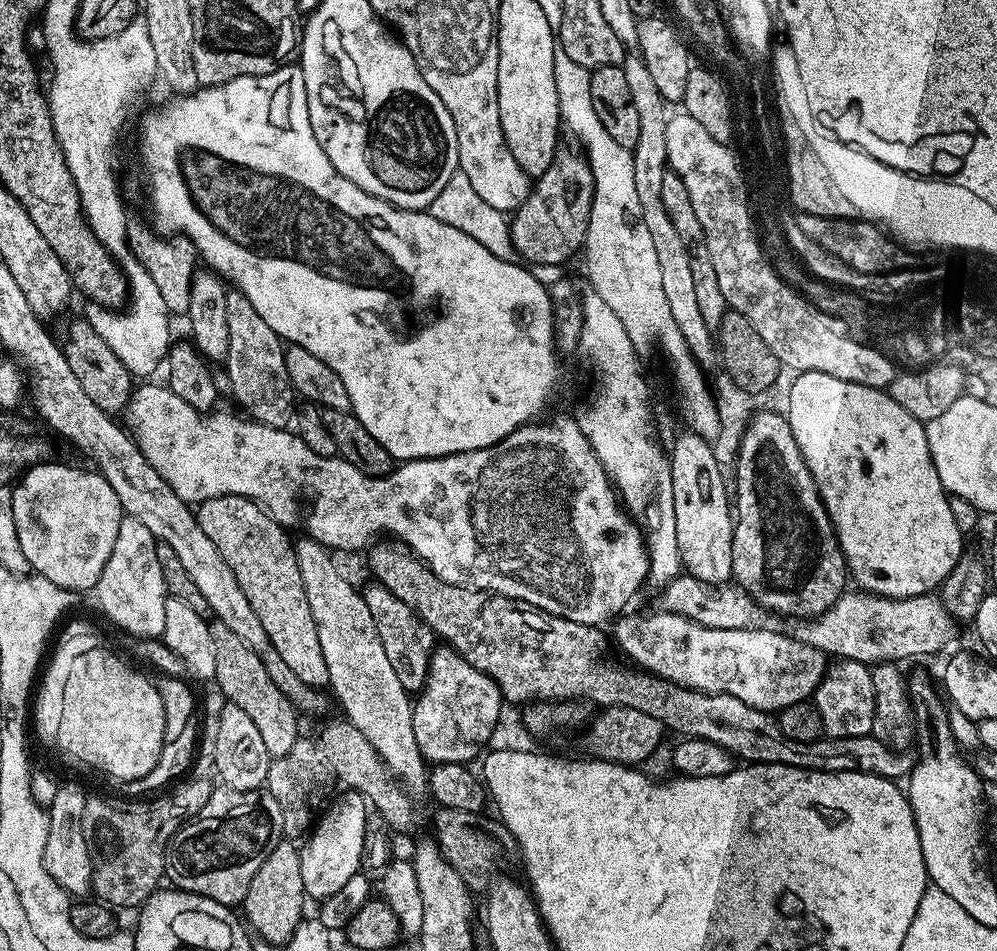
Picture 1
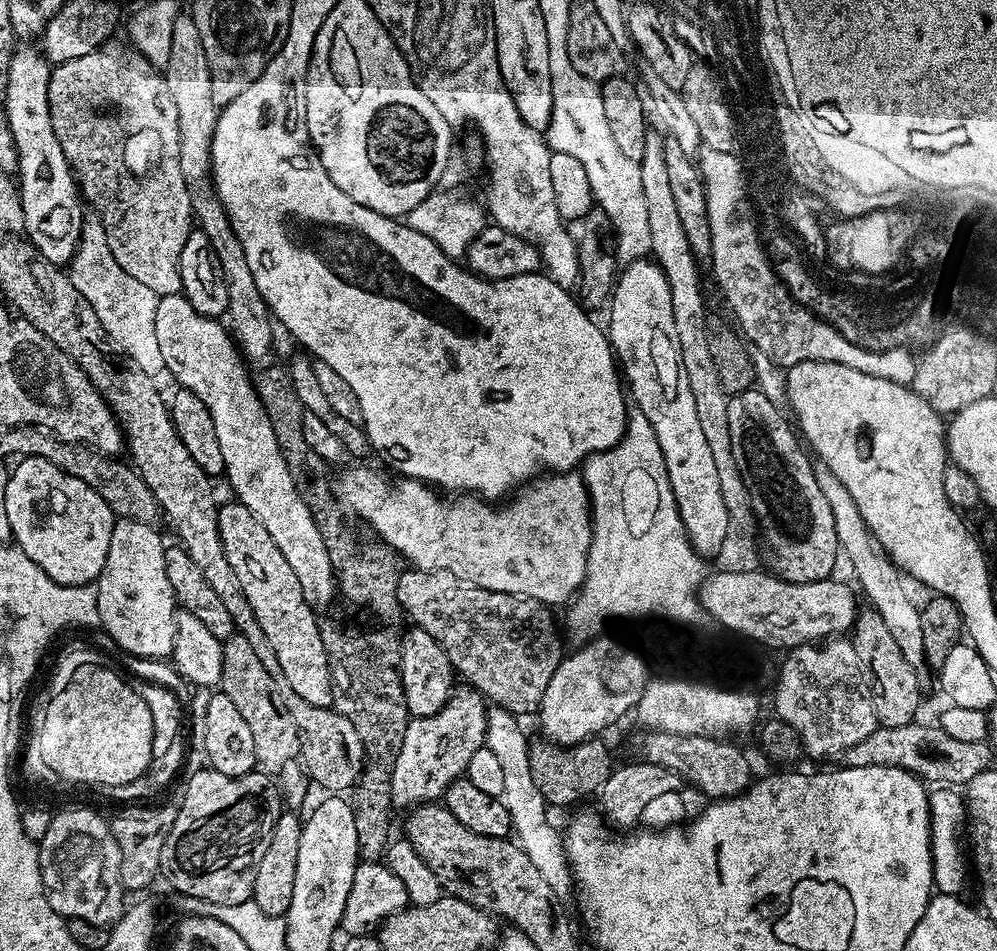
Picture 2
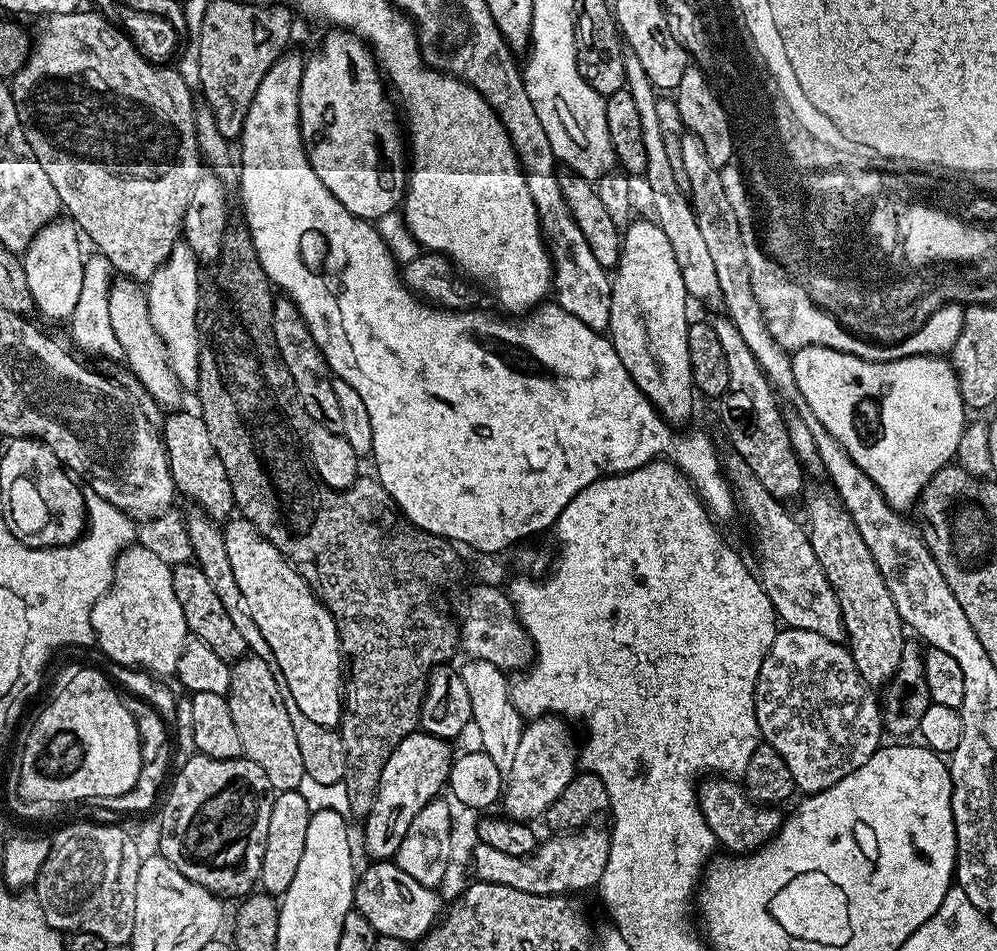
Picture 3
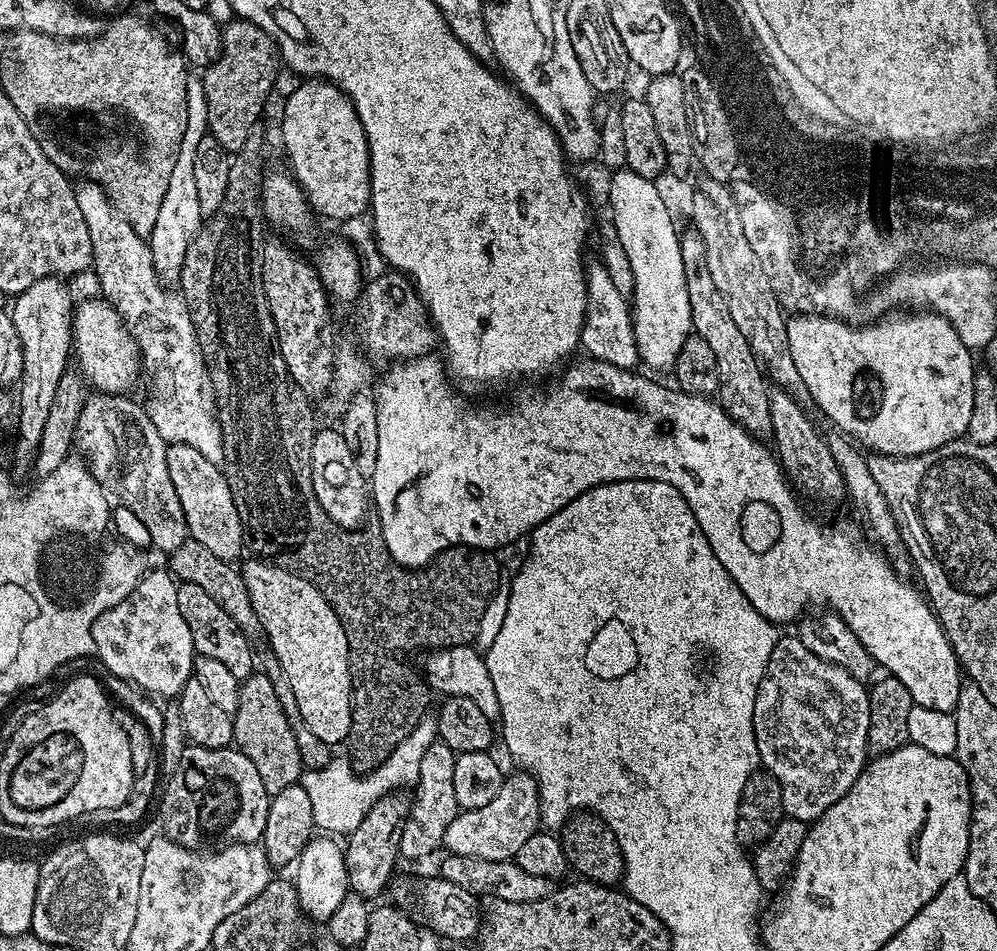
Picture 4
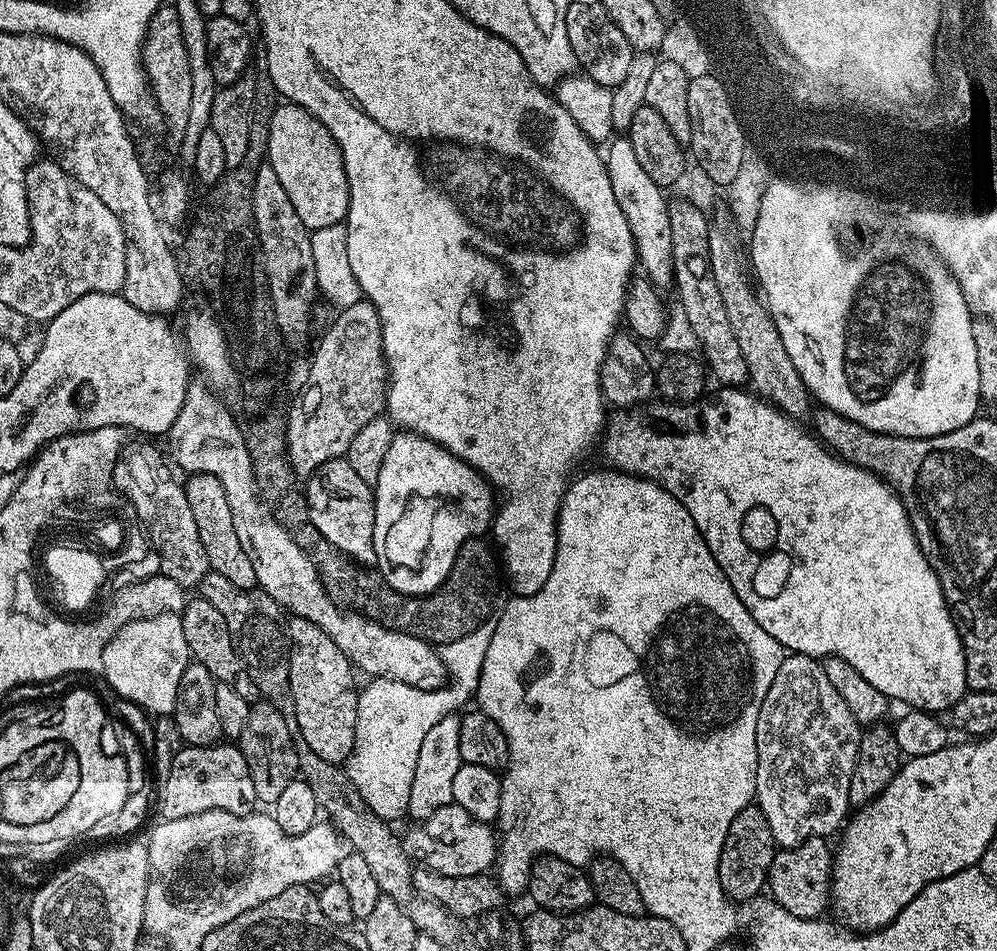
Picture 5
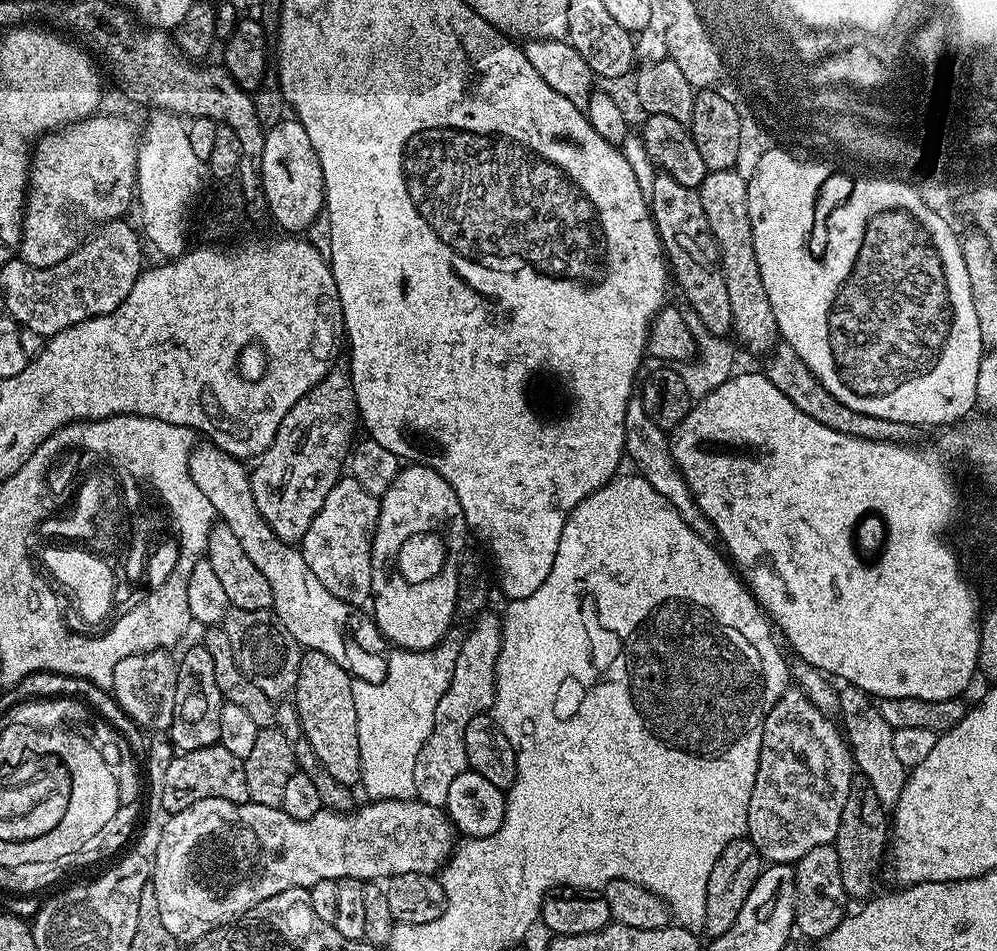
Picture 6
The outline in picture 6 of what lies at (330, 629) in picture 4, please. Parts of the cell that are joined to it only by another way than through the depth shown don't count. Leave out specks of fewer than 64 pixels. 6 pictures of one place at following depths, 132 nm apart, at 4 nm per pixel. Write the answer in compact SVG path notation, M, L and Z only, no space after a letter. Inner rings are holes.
M305 651L299 657L296 669L294 707L300 715L300 725L310 742L318 762L334 778L334 782L356 786L360 784L360 747L358 726L352 693L353 677L338 662L326 658L321 652Z

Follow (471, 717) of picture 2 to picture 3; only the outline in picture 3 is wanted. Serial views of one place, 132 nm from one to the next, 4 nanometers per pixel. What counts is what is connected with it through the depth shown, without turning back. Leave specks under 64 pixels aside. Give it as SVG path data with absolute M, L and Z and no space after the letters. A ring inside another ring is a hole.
M423 730L411 732L398 742L386 766L382 766L382 782L376 787L374 806L363 821L364 848L373 861L392 860L398 846L402 846L402 838L406 838L406 830L410 830L410 822L418 818L418 810L445 791L454 759L452 747L449 741Z

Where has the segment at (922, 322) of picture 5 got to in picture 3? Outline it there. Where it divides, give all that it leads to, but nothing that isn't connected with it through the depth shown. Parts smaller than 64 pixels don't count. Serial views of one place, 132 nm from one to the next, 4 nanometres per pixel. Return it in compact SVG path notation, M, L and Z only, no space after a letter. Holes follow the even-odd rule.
M826 346L799 348L797 352L791 353L791 358L794 382L798 382L798 390L802 390L804 403L810 406L814 418L818 418L818 422L822 422L822 426L826 426L826 430L830 434L834 434L834 438L846 450L846 454L850 454L850 458L854 458L854 462L858 462L858 470L866 473L874 482L874 486L878 486L878 490L882 490L882 494L891 508L905 510L904 508L910 507L911 504L913 507L919 501L920 492L928 485L930 478L934 478L934 474L938 474L938 470L942 470L956 460L958 442L961 441L966 425L966 417L964 418L966 405L956 381L956 372L947 359L938 356L903 356L888 362L874 362L873 360L863 360L854 354L830 350Z

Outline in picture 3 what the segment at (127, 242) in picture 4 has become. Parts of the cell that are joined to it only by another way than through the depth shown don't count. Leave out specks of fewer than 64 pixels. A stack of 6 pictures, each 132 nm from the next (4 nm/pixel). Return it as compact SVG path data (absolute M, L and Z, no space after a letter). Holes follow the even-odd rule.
M120 278L113 283L108 297L110 298L110 322L114 326L114 334L120 344L122 356L128 359L126 361L128 371L152 395L152 399L157 404L168 410L175 409L179 405L176 403L180 400L182 385L180 379L174 374L174 370L168 365L168 355L162 338L151 324L145 289L135 280Z

